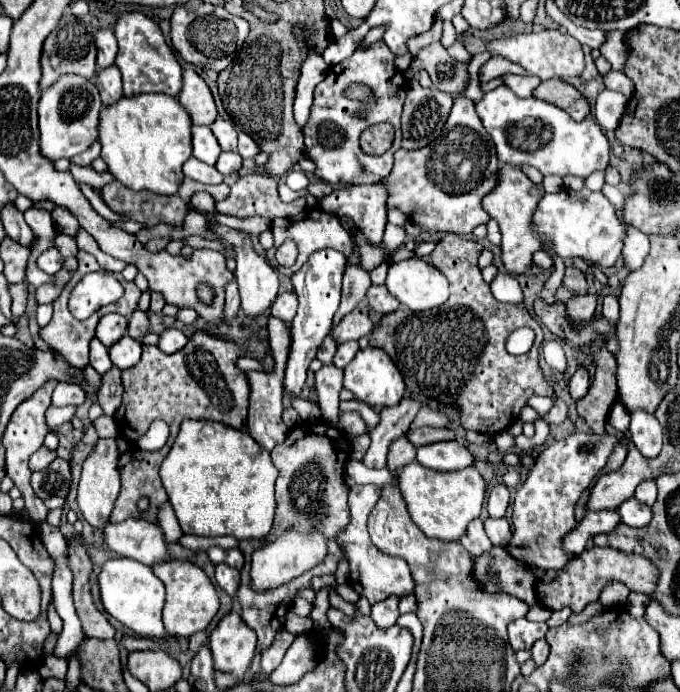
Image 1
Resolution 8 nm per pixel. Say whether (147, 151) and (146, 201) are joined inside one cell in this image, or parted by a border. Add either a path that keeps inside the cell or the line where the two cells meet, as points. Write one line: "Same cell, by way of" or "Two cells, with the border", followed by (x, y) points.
Two cells, with the border (115, 180), (118, 180), (118, 183), (135, 192), (149, 191), (161, 196), (172, 196), (176, 195), (179, 191), (184, 177)

